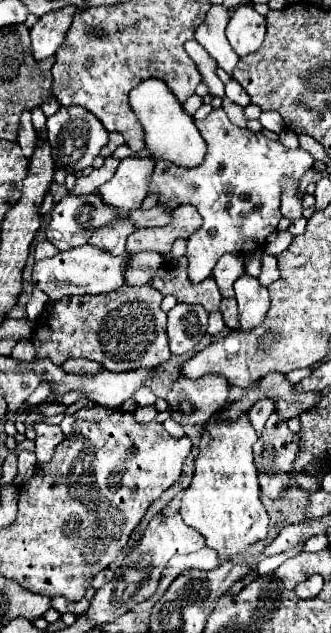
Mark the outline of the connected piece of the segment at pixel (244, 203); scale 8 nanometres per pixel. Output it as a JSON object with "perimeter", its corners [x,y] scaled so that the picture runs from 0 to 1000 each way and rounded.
{"perimeter":[[[647,172],[622,188],[592,188],[592,201],[622,223],[622,245],[598,264],[532,264],[477,254],[447,292],[447,305],[483,305],[483,324],[586,324],[616,352],[568,378],[568,438],[610,447],[640,434],[653,412],[683,400],[743,403],[804,387],[804,374],[834,365],[846,349],[846,283],[882,280],[906,289],[949,251],[918,235],[864,235],[792,210],[725,204],[695,194],[677,172]]]}

